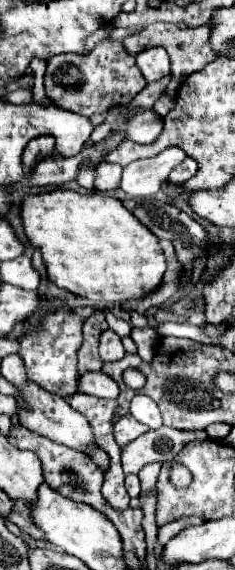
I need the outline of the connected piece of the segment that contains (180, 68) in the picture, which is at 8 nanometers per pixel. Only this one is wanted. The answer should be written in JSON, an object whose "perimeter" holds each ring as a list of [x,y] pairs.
{"perimeter":[[[153,23],[149,27],[145,27],[139,35],[133,35],[133,37],[127,37],[123,41],[125,49],[131,53],[131,55],[137,55],[141,53],[143,49],[149,49],[149,47],[165,47],[170,58],[170,71],[173,77],[185,79],[187,75],[203,69],[203,65],[215,61],[219,55],[211,49],[209,46],[209,39],[213,25],[205,23],[204,25],[191,27],[191,29],[179,29],[177,25],[171,25],[171,23]]]}

